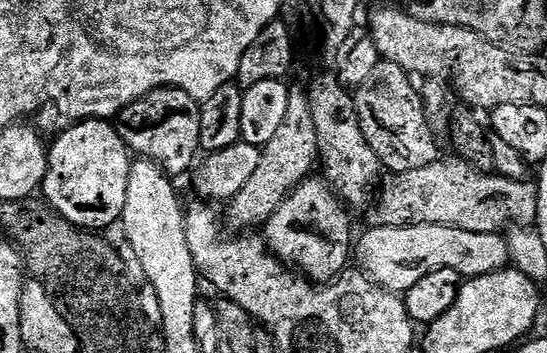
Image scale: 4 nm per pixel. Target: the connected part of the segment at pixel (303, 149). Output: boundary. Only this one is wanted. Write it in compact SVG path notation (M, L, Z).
M292 87L289 91L286 117L282 125L275 130L274 137L262 145L258 168L254 176L235 194L233 200L228 201L229 220L237 230L260 229L283 206L286 198L310 177L310 172L319 160L318 134L315 120L312 117L308 93L304 87Z

